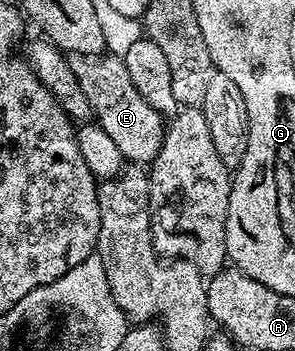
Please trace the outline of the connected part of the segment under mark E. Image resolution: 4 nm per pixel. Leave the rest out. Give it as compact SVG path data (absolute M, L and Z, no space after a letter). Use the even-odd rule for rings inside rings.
M109 54L70 56L68 61L72 74L75 75L75 80L88 102L93 119L97 126L104 130L104 134L108 134L108 138L112 138L112 142L116 142L123 161L134 166L149 165L158 157L158 151L162 145L162 136L166 133L166 124L162 113L152 110L148 106L148 102L144 102L144 98L140 98L140 90L136 90L136 86L132 86L132 78L128 74L125 63L119 57Z

